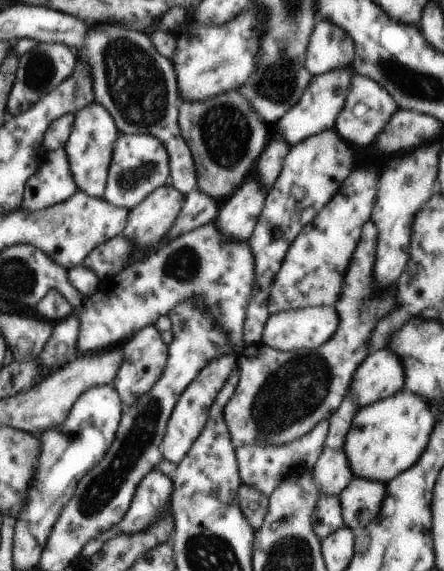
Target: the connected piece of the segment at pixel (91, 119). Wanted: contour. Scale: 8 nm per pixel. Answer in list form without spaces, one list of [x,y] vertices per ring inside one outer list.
[[[92,102],[75,114],[65,150],[72,154],[71,173],[76,174],[78,191],[84,191],[96,198],[103,196],[113,148],[120,135],[114,116],[100,103]]]

